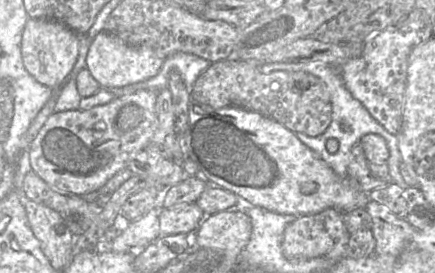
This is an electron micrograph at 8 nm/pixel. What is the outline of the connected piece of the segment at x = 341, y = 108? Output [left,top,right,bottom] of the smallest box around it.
[259,62,408,190]

